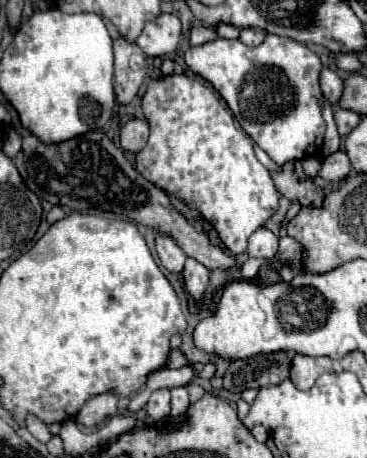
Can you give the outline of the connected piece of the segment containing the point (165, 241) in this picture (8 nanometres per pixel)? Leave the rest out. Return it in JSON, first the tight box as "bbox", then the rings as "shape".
{"bbox":[155,233,187,273],"shape":[[[157,233],[155,249],[157,249],[157,255],[159,255],[161,263],[169,271],[173,271],[173,273],[181,273],[183,271],[187,255],[181,251],[181,247],[175,243],[175,239],[171,239],[171,237],[163,235],[163,233]]]}

